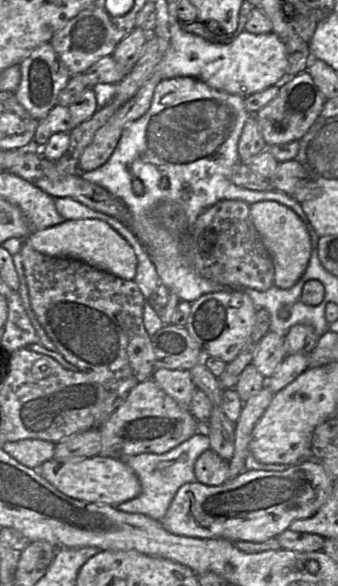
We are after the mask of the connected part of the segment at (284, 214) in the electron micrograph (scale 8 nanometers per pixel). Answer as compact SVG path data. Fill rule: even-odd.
M259 201L250 205L253 224L274 263L274 285L292 288L303 276L311 256L311 241L301 218L290 208L276 201Z

